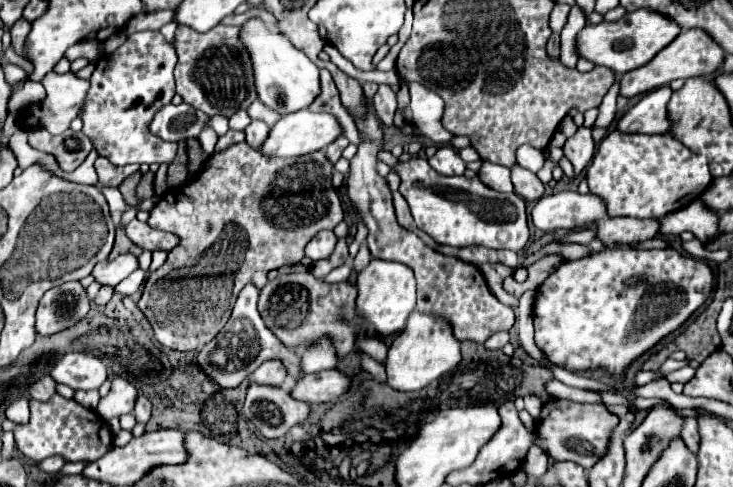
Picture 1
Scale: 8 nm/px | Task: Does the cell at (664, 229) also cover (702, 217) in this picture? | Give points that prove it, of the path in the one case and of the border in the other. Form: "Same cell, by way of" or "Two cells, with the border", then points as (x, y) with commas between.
Same cell, by way of (683, 226)

